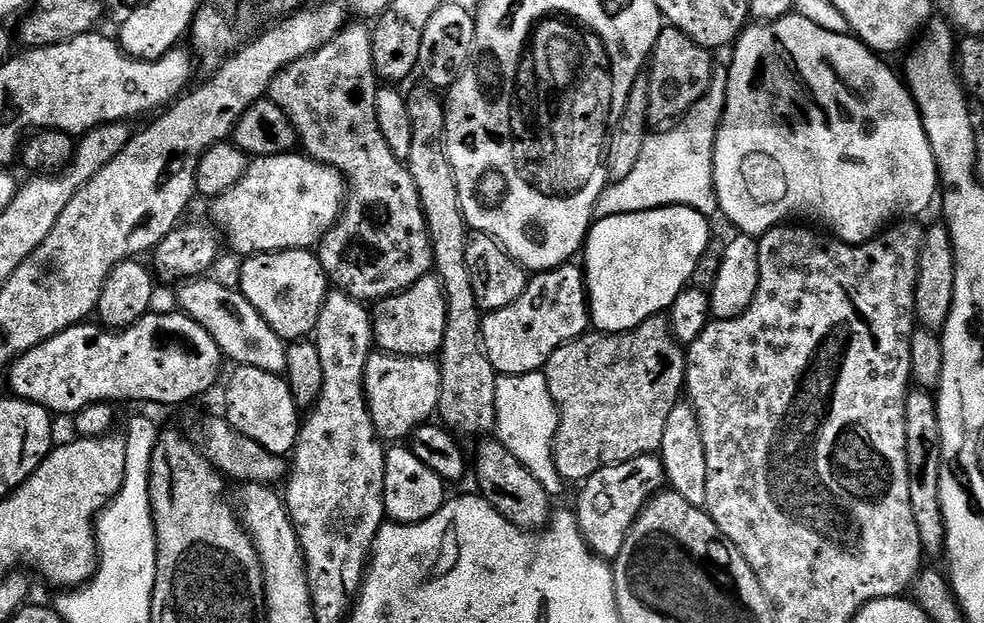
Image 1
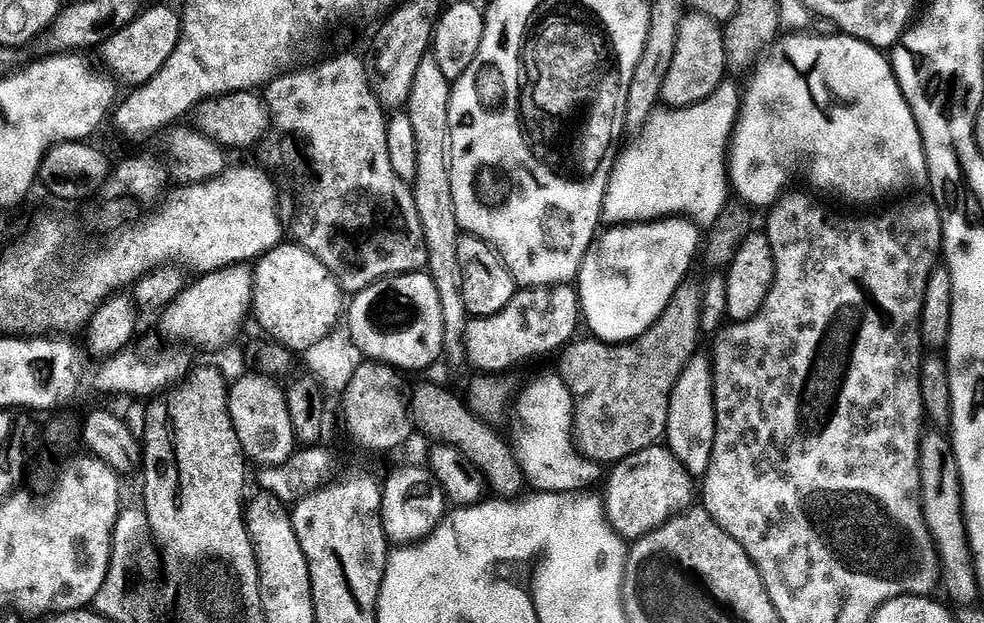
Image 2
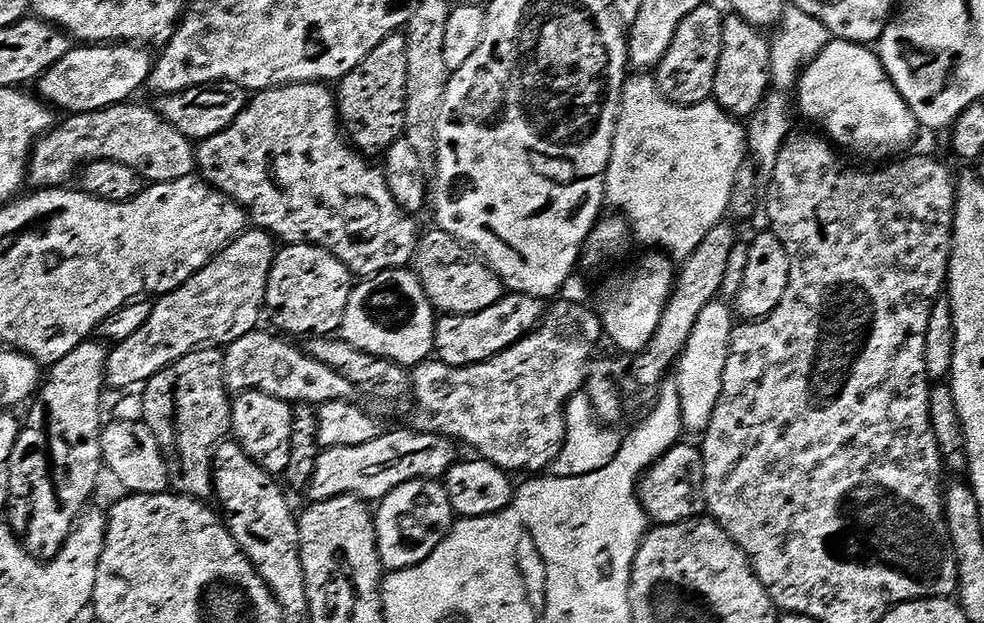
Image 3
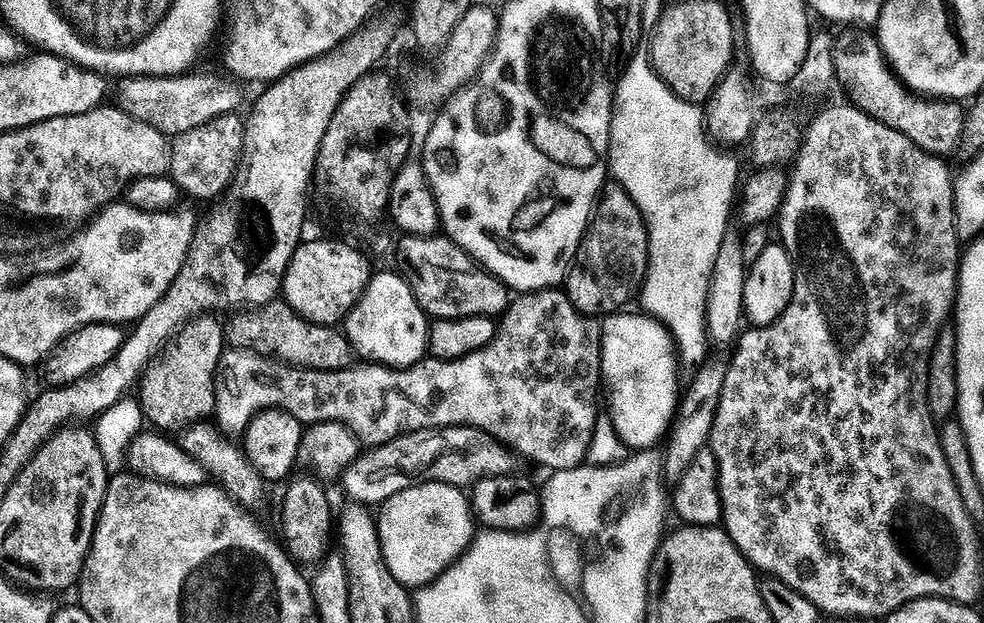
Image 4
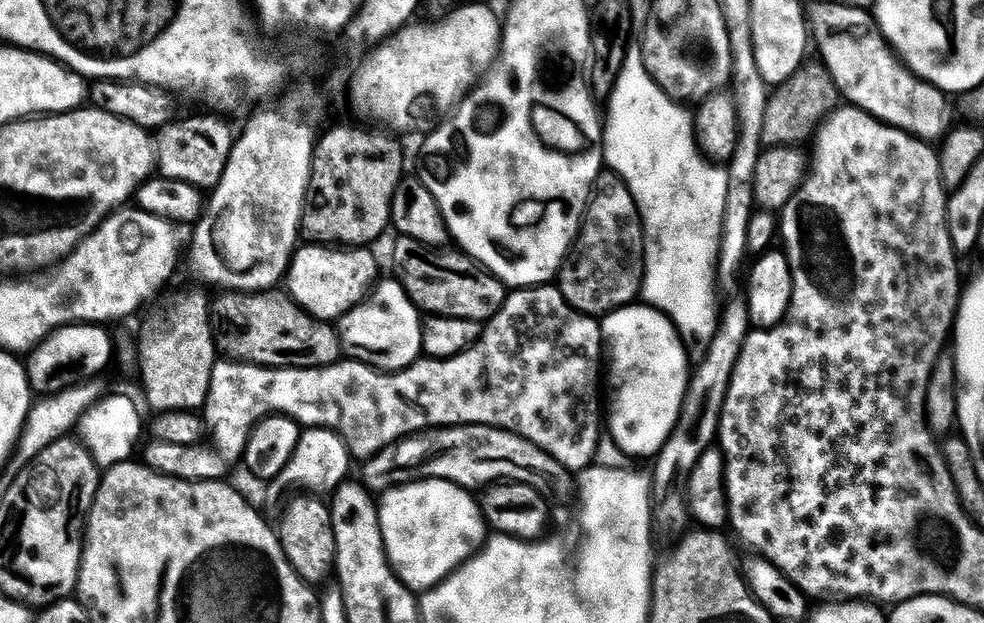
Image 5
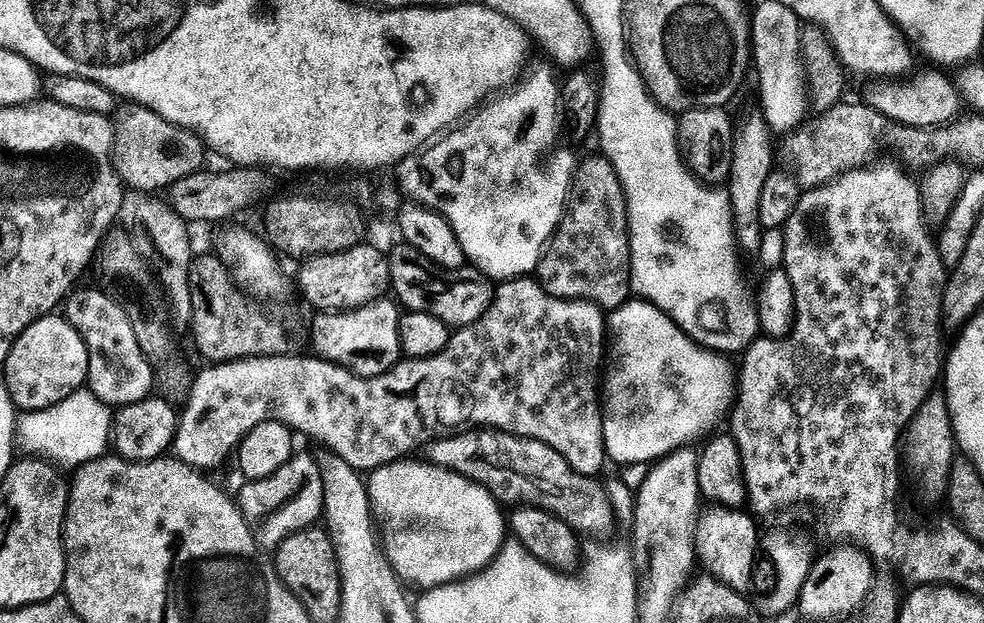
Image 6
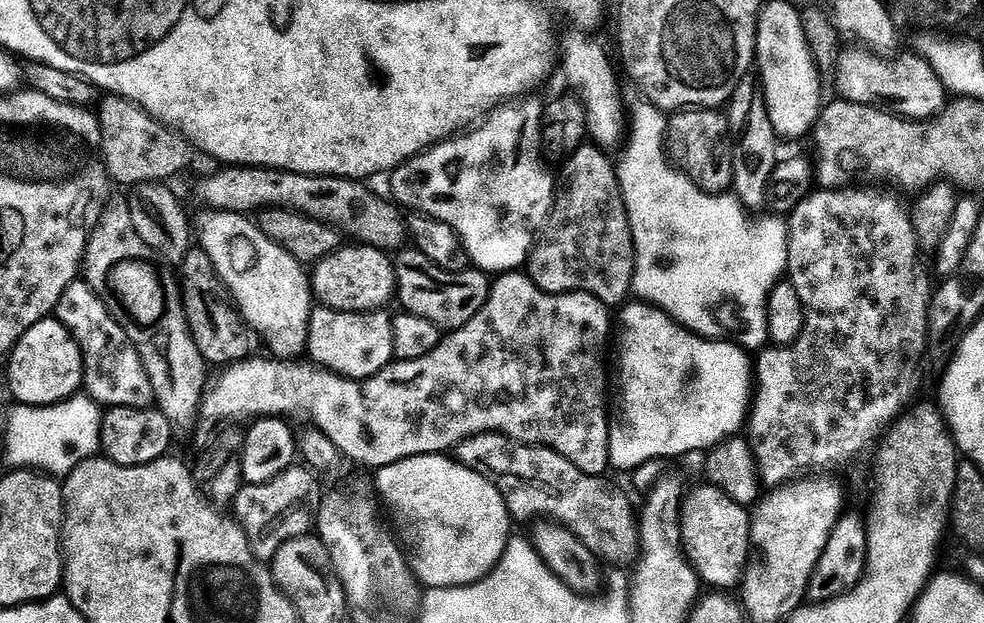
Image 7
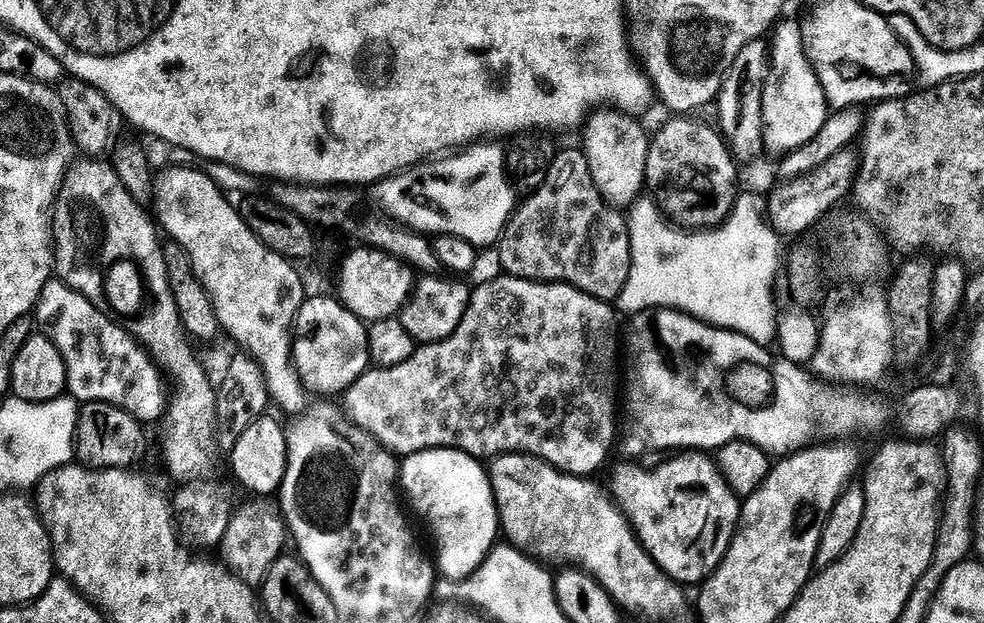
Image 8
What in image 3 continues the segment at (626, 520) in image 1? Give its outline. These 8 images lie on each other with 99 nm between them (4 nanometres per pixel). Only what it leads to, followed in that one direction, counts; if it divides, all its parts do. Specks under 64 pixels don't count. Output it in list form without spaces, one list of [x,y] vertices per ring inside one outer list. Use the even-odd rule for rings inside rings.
[[[677,446],[660,460],[655,460],[638,483],[638,499],[653,525],[683,524],[703,517],[704,502],[704,461],[685,446]]]

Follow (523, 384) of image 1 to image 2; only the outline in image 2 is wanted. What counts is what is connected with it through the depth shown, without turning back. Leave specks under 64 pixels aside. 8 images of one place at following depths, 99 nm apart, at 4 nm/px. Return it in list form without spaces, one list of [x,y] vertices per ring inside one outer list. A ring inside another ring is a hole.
[[[560,375],[546,376],[532,383],[519,396],[517,404],[515,401],[514,412],[515,408],[523,430],[514,451],[529,489],[535,493],[582,492],[601,483],[604,476],[601,463],[585,457],[576,445],[574,400]]]

